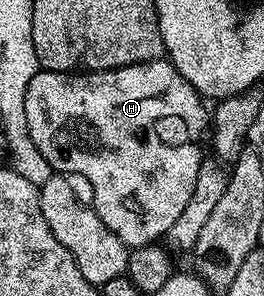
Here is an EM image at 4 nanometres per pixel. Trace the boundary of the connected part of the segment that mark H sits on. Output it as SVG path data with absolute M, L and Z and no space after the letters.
M161 59L158 61L143 61L140 65L127 65L121 69L106 69L103 71L77 71L74 73L50 73L38 71L34 79L26 87L26 99L24 100L24 110L26 111L26 127L34 147L42 151L46 163L57 173L76 173L80 177L85 177L90 190L90 200L96 209L96 214L122 239L122 243L129 247L150 245L159 242L174 226L175 220L182 211L186 210L186 203L190 200L190 195L194 192L194 185L198 180L198 173L201 162L205 160L206 154L200 150L200 136L205 136L210 125L210 113L206 108L205 98L200 96L195 89L172 65L171 61Z

